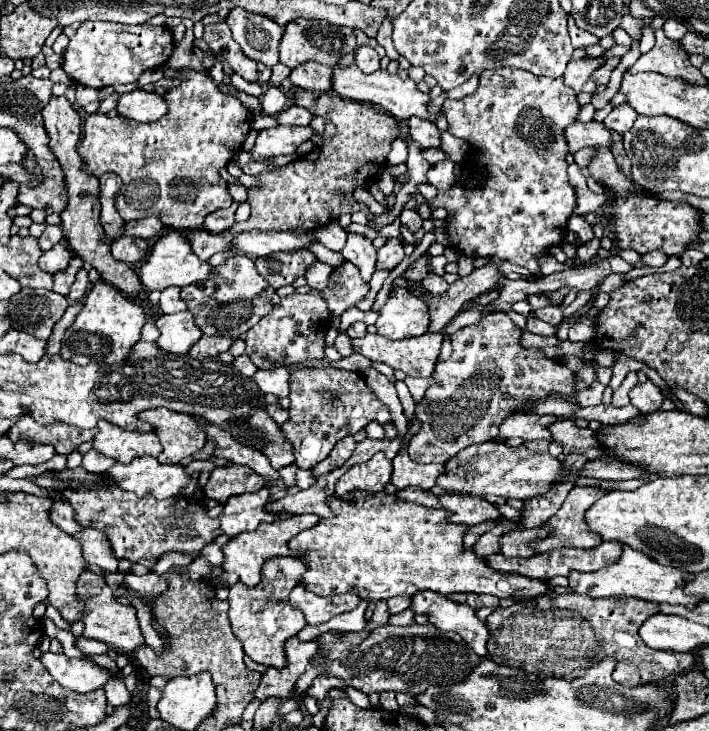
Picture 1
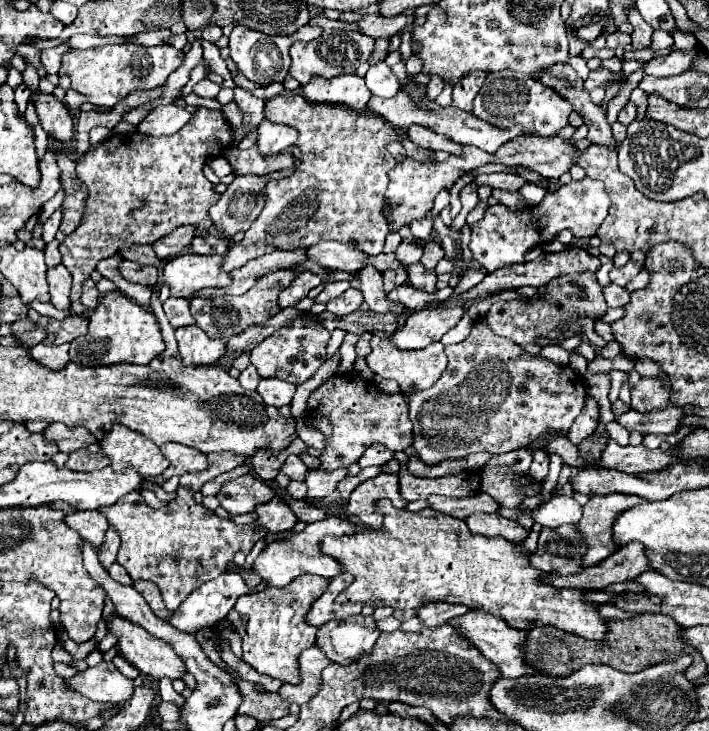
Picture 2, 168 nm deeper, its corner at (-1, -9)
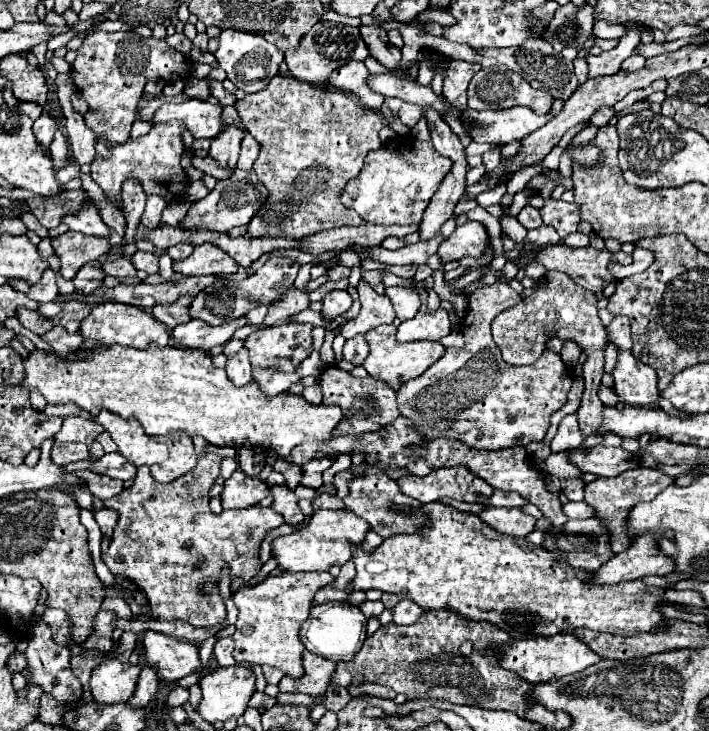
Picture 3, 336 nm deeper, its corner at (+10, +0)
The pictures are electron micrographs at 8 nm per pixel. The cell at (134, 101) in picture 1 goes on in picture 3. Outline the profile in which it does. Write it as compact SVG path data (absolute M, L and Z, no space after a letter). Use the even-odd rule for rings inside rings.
M198 99L162 105L152 123L164 123L172 119L182 121L194 139L214 139L220 135L220 127L224 127L222 107Z

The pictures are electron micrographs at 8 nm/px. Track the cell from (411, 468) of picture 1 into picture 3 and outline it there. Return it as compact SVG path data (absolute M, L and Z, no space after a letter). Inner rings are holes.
M446 467L432 471L428 477L408 475L398 481L400 491L412 499L418 499L422 505L442 499L456 499L464 503L480 503L488 507L480 497L492 497L494 489L484 483L480 477L472 475L466 467Z

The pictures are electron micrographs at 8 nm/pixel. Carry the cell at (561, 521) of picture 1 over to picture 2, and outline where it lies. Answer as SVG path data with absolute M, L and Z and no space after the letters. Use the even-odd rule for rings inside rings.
M609 494L593 496L583 506L583 516L575 524L575 528L583 532L583 540L587 540L587 556L583 556L583 566L595 566L617 550L617 546L611 540L611 524L619 512L635 504L641 504L639 496Z

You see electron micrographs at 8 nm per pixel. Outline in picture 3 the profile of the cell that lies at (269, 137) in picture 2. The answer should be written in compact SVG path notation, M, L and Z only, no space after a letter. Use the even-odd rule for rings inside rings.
M248 133L244 139L242 139L242 149L240 149L240 159L236 163L236 169L244 169L244 171L250 171L256 157L258 157L258 151L260 151L260 145L256 143L256 139L252 139L252 135Z

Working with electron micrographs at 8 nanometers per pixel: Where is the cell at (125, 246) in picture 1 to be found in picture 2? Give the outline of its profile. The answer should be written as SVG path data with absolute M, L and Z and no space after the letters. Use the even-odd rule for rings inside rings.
M123 260L119 264L119 272L123 274L123 278L127 278L129 282L137 282L137 284L149 284L155 286L159 282L159 270L151 268L151 266L143 266L143 264L135 264L131 260Z

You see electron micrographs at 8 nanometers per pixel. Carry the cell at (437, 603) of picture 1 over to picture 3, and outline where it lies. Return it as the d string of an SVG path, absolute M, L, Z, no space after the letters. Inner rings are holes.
M554 635L554 637L530 637L530 639L514 639L512 645L506 645L500 649L500 665L504 669L510 669L518 673L528 683L548 683L552 679L560 679L564 675L572 675L578 671L584 671L586 667L602 661L600 655L596 655L582 639L576 635Z

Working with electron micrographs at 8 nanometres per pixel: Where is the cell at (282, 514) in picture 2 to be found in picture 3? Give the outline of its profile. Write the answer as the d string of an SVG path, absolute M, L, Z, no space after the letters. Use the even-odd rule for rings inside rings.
M272 487L270 491L274 495L272 509L276 509L286 519L286 523L296 525L296 523L304 521L304 513L298 507L298 497L294 495L294 491L282 489L282 487Z

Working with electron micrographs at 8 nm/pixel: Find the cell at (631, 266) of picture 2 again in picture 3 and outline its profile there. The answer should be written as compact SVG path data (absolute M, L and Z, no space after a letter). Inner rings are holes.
M640 247L634 249L632 257L634 257L634 263L632 263L632 265L626 265L626 267L618 267L618 265L614 265L614 267L612 267L612 271L616 273L618 279L624 279L624 277L628 277L628 275L636 275L636 273L644 271L648 265L652 265L652 259L654 259L652 251L648 251L648 249L640 249Z

